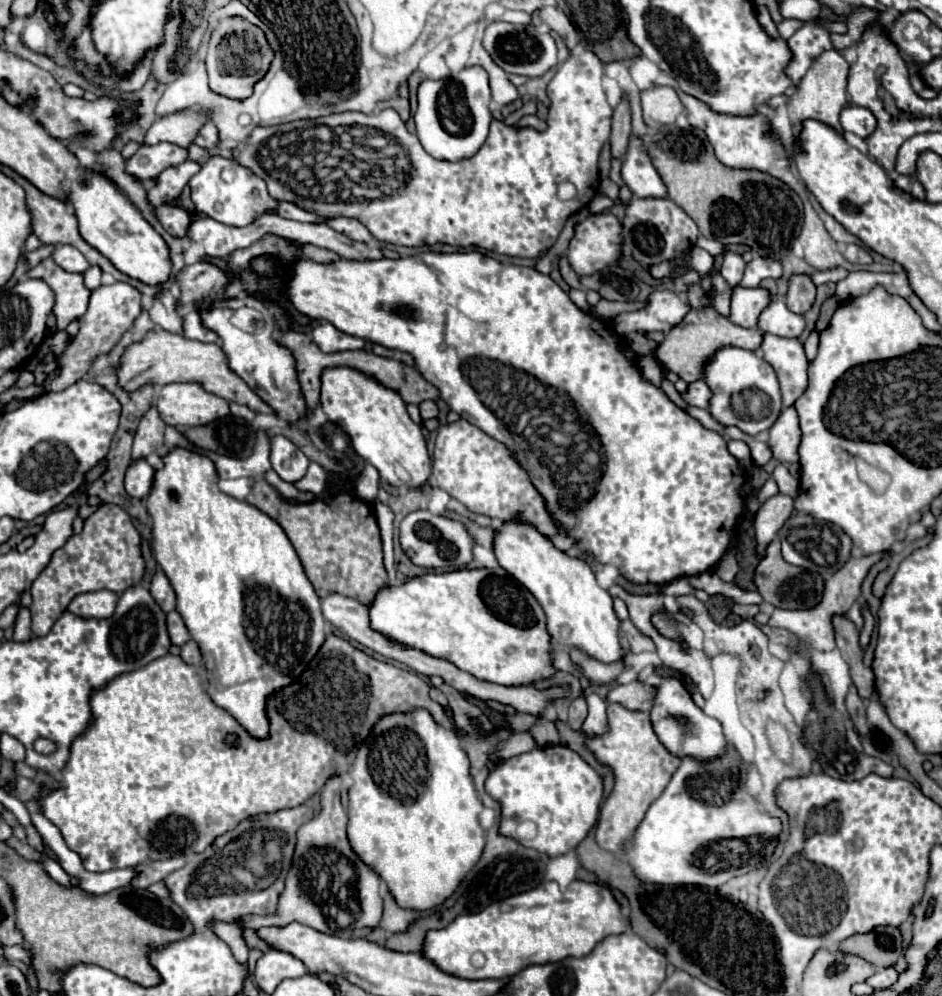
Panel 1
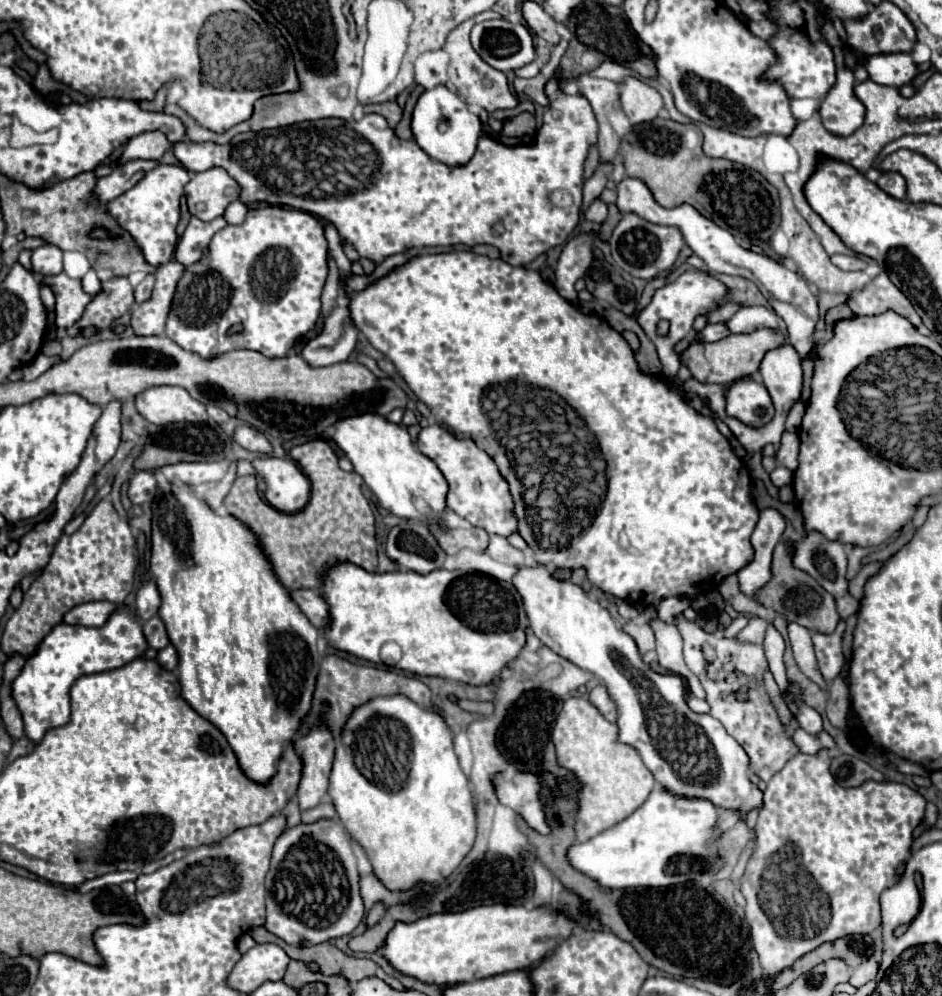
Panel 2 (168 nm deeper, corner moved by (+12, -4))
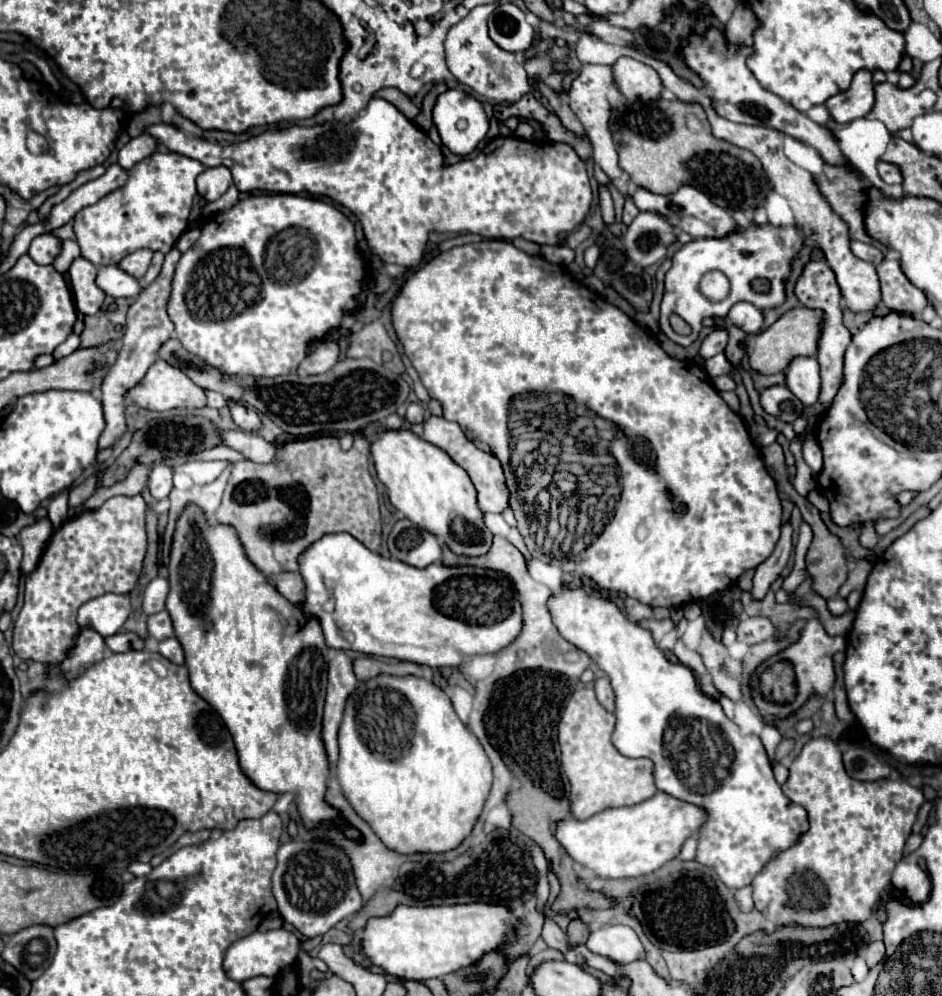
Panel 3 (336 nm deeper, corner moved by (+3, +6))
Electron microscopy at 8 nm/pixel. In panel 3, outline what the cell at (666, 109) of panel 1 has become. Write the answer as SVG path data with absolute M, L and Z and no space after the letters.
M623 56L611 66L611 70L617 88L629 102L659 98L663 86L659 74L651 66Z

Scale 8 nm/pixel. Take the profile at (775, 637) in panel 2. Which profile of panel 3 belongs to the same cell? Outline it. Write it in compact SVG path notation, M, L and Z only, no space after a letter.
M829 738L809 740L801 754L789 766L789 780L783 784L785 796L803 806L809 814L809 830L801 840L773 858L753 880L755 908L777 926L801 924L801 926L831 926L839 922L863 922L873 914L883 894L891 888L891 872L903 856L905 840L911 834L915 816L925 802L923 792L913 788L903 778L899 780L875 780L859 782L847 776L841 752Z

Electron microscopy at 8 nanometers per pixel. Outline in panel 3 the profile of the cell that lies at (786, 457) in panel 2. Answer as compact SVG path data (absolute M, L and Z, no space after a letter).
M809 436L805 442L803 442L803 460L807 462L807 466L819 474L821 468L823 468L823 454L821 454L821 448L819 444Z

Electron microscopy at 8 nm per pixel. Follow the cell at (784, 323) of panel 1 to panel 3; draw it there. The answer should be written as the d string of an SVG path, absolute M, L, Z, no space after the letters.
M737 302L729 310L727 318L733 326L741 328L747 334L757 334L763 326L763 312L759 308L755 308L753 304L747 304L747 302Z

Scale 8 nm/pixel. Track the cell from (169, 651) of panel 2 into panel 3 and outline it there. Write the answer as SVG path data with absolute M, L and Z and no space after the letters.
M167 638L159 642L159 654L165 656L167 660L171 660L173 664L185 664L185 656L183 656L183 648L179 644L177 638Z

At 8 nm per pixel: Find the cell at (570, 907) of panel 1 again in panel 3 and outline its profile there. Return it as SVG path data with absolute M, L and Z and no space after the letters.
M457 904L457 906L423 906L423 908L413 908L413 906L397 906L393 910L391 916L381 916L381 918L371 918L367 920L367 926L363 928L363 936L361 936L361 942L359 942L359 952L377 968L383 970L383 974L387 976L393 976L393 978L399 978L399 980L429 980L429 978L443 978L451 972L457 972L461 968L467 968L471 964L475 964L477 960L481 960L485 954L497 950L501 944L505 944L507 940L511 940L513 936L513 924L515 924L515 918L511 914L509 908L505 906L493 906L493 904Z

